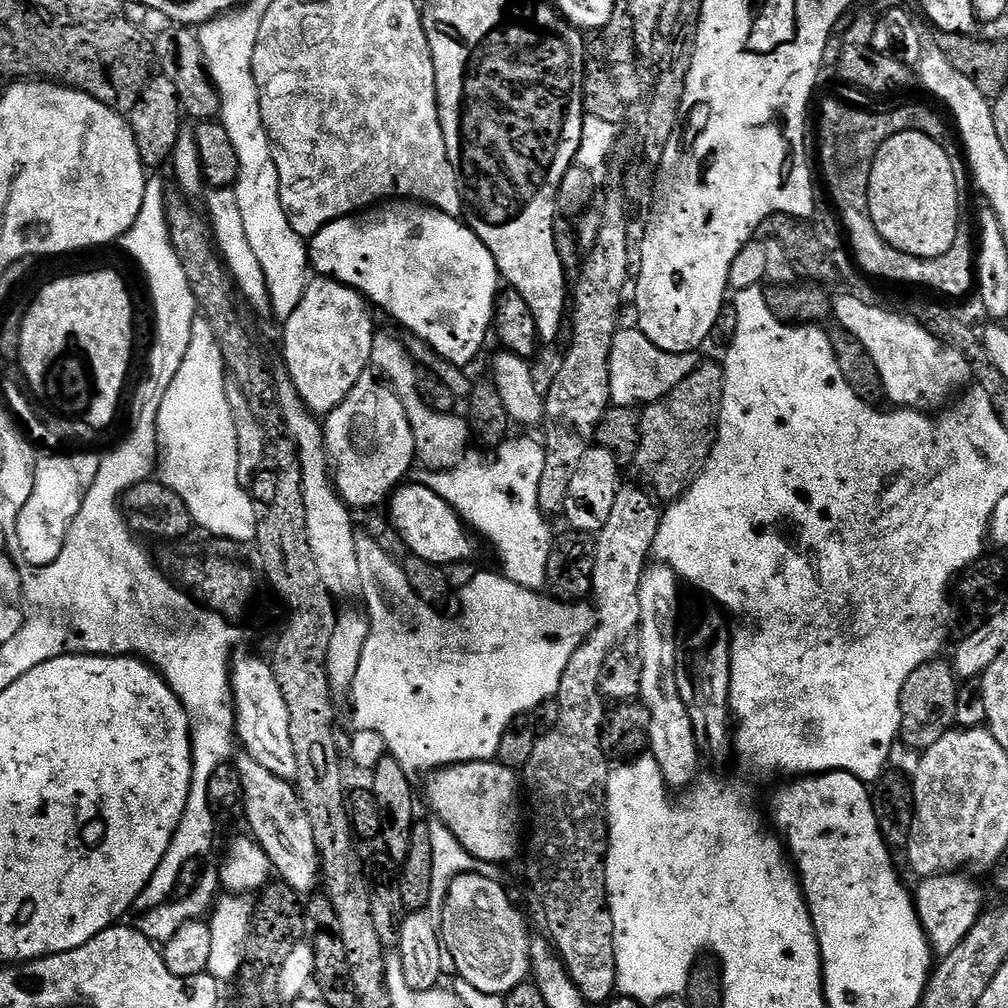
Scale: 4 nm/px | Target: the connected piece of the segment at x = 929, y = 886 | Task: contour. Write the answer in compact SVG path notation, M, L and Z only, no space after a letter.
M968 874L926 876L919 883L916 892L914 888L916 919L920 921L924 934L928 937L928 947L937 957L946 957L950 950L954 950L954 946L964 941L966 934L978 922L985 907L984 892Z

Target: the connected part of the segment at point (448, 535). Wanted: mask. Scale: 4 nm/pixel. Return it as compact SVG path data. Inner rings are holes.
M408 482L397 488L392 493L387 508L401 542L409 548L407 551L411 555L431 564L449 566L448 564L460 564L475 554L477 541L470 535L455 508L438 498L438 494L434 494L434 490L425 484Z

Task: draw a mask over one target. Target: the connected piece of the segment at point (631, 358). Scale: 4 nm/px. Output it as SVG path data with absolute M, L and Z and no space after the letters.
M621 327L617 331L608 359L612 404L620 410L632 410L661 400L674 390L674 386L678 386L678 382L682 382L682 378L690 378L690 374L694 374L696 367L702 363L696 352L667 352L654 346L639 327L631 327Z

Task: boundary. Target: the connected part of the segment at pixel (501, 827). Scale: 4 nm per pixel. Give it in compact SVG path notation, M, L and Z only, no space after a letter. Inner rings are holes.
M475 760L469 764L449 763L447 768L435 769L427 777L428 785L424 792L428 795L428 804L437 821L448 827L450 834L458 838L463 846L474 859L481 865L504 864L512 860L522 848L522 824L520 828L520 808L522 812L522 784L517 773L507 768L502 763L491 760Z

